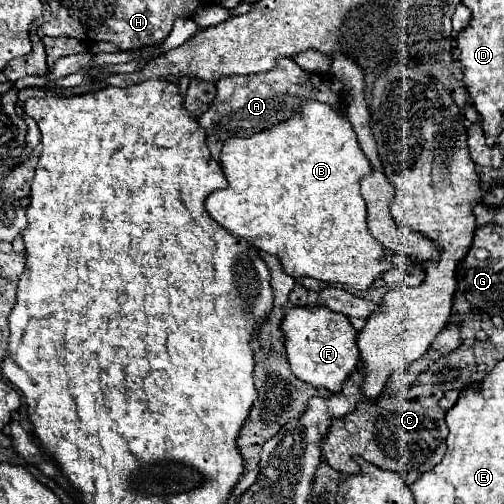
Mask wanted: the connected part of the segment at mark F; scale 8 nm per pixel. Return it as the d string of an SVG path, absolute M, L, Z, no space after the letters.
M288 307L280 329L284 333L284 353L292 373L314 387L324 387L332 393L342 391L344 381L356 371L360 361L356 331L348 317L326 307Z

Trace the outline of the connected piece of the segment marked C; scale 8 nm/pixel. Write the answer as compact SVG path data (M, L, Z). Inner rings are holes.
M436 383L414 385L408 393L386 395L376 401L364 401L356 405L356 411L342 417L332 419L330 431L322 441L322 453L326 463L346 475L356 473L356 461L352 455L360 455L372 465L380 469L398 471L398 473L416 473L422 475L436 467L436 463L446 453L446 421L444 411L438 401L444 391Z

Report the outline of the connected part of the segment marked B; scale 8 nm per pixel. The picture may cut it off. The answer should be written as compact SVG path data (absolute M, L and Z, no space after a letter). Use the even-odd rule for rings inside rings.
M304 101L296 119L252 137L228 139L220 153L220 167L228 187L206 197L206 211L236 237L244 237L260 251L276 255L290 277L312 277L366 291L376 277L392 267L392 263L382 261L386 249L366 229L360 179L370 173L370 161L362 153L350 121L326 103Z

